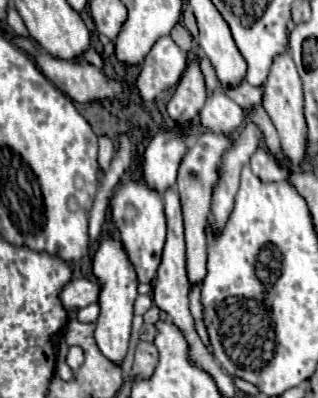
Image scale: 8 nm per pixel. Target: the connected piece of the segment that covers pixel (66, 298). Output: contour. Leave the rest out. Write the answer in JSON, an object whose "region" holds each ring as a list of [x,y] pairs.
{"region":[[[74,278],[60,290],[60,304],[68,308],[70,316],[70,310],[80,310],[92,302],[98,302],[98,292],[100,286],[96,282],[90,282],[86,278]]]}

